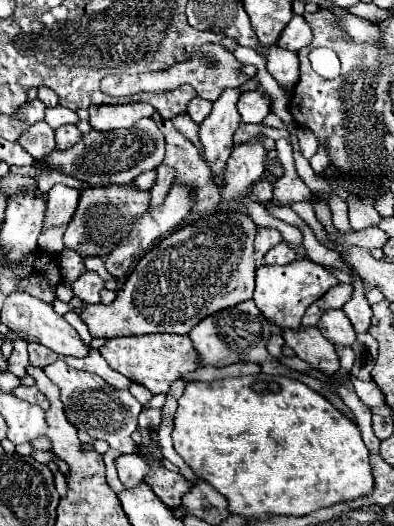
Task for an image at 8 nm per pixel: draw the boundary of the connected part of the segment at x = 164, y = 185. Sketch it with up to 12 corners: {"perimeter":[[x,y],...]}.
{"perimeter":[[156,167],[150,189],[150,207],[158,207],[174,183],[170,167]]}

